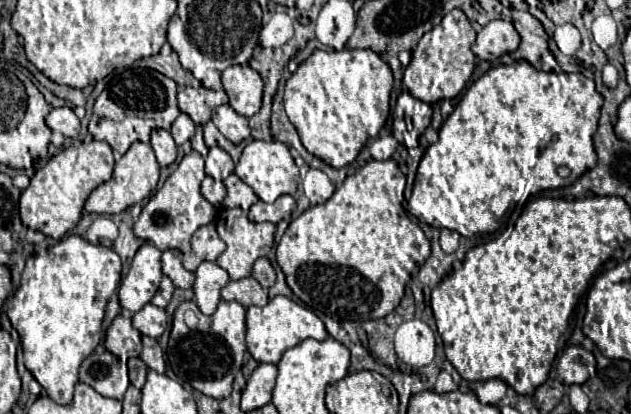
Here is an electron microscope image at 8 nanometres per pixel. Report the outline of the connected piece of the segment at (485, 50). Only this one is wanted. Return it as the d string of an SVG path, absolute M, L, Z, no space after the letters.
M496 19L482 27L472 51L482 61L494 61L506 53L516 51L518 45L520 45L520 35L516 33L514 25L508 21Z

